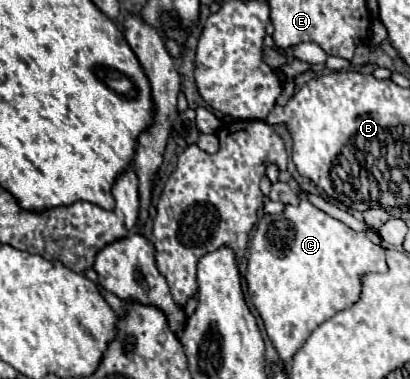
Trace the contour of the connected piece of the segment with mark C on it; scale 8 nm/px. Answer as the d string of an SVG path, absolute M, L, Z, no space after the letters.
M305 190L297 192L299 204L285 204L285 210L269 220L259 220L257 230L251 240L249 260L247 260L247 290L251 302L263 318L265 330L273 340L273 346L283 362L287 362L307 340L307 336L325 320L337 312L351 308L361 294L361 274L365 272L385 272L385 250L373 244L365 232L355 232L341 220L331 218L323 210L315 208Z

